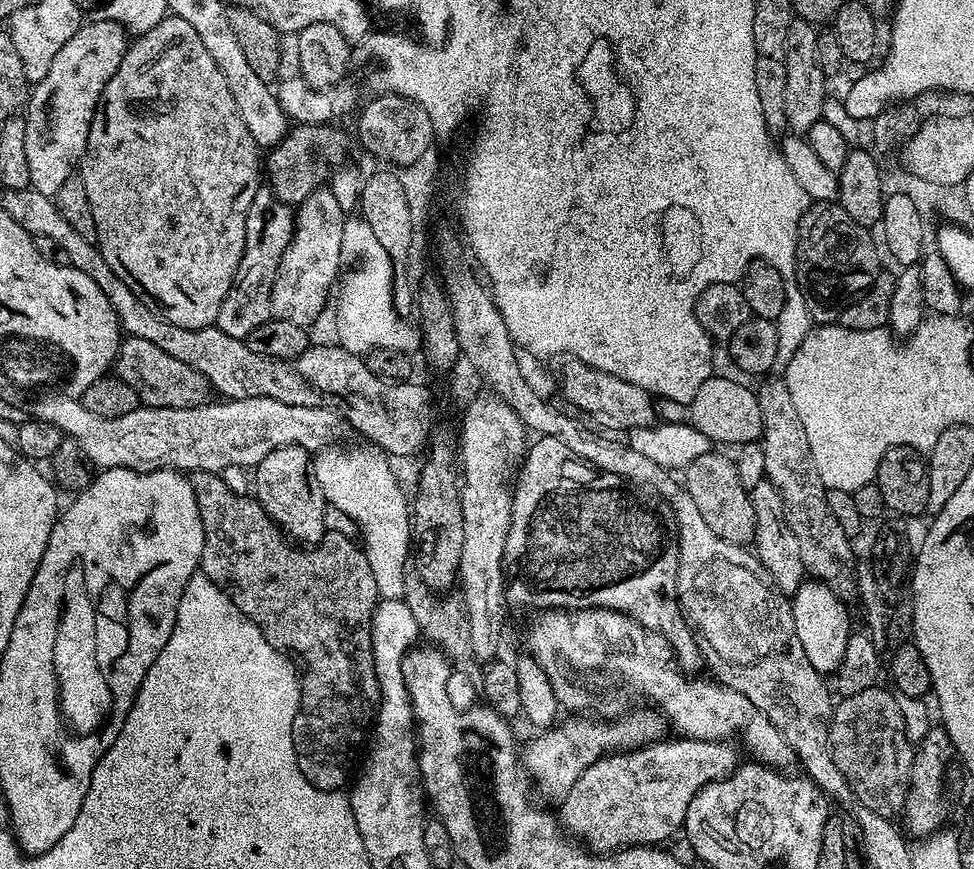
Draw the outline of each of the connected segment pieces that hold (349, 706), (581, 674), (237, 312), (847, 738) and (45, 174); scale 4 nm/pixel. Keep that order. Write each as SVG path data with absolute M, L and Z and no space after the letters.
M194 472L190 476L194 498L198 502L198 514L202 518L202 530L204 531L204 545L202 546L199 571L206 578L210 578L210 582L214 582L214 586L221 588L232 599L234 606L238 606L238 610L242 610L242 614L246 614L246 618L250 618L258 626L258 630L262 630L266 642L270 642L270 646L274 646L276 650L287 655L294 665L300 681L300 713L294 718L292 726L292 741L294 742L296 761L304 777L313 786L327 792L337 791L344 786L342 784L346 783L345 785L347 785L349 783L354 772L352 763L356 760L356 751L360 747L360 751L365 747L366 737L374 724L376 709L380 706L379 680L373 668L372 614L381 597L378 594L378 586L374 582L374 574L370 570L370 562L366 558L363 547L356 540L346 538L343 534L325 532L322 539L311 546L297 546L295 543L289 542L280 528L272 521L270 514L266 514L264 507L257 502L255 495L243 496L242 493L235 492L223 480L224 478L223 475L215 472Z
M582 608L579 610L544 610L539 613L540 616L532 625L528 628L528 648L530 651L531 659L536 661L538 667L544 671L546 678L550 682L550 686L554 690L556 695L557 705L561 709L564 708L565 713L568 714L591 714L596 718L615 718L625 711L629 707L628 704L632 700L632 696L645 696L649 700L649 705L655 706L660 715L664 717L665 721L669 725L672 724L677 728L679 735L681 737L687 738L689 740L723 740L727 741L728 736L732 736L735 732L740 732L740 736L744 739L744 744L748 747L748 752L753 761L759 762L769 768L774 768L777 770L788 770L791 764L795 765L797 763L796 755L794 750L790 746L790 742L786 742L786 738L782 738L782 734L774 726L774 722L770 722L770 718L766 718L766 714L762 714L757 710L753 704L748 703L747 698L742 694L738 694L738 690L730 690L725 684L717 684L715 679L707 678L708 680L696 680L700 678L693 678L691 675L685 674L678 667L673 655L672 646L669 644L668 640L664 636L660 635L659 632L650 632L648 629L643 628L642 625L636 623L631 616L627 616L625 612L615 612L609 608Z
M261 186L254 194L254 202L250 202L250 210L246 214L246 246L242 262L238 262L234 282L226 298L222 298L222 310L218 310L215 327L220 328L222 334L230 334L230 338L247 341L250 330L258 330L262 322L273 319L271 288L294 231L296 217L293 209L281 202L272 193L271 187Z
M881 685L868 687L857 694L841 697L833 707L830 724L830 748L834 764L847 780L853 799L879 816L895 817L903 809L908 793L910 770L913 769L913 741L905 730L905 718L898 707L897 695Z
M97 18L89 22L81 23L80 29L74 34L74 38L70 38L70 42L66 42L66 46L62 46L62 50L58 50L58 54L54 54L54 62L50 62L50 70L46 70L46 78L42 78L31 89L26 105L26 159L30 161L30 178L32 179L31 187L37 192L55 197L58 190L62 190L62 182L66 182L66 178L73 175L74 165L83 157L84 147L88 144L88 135L90 134L90 122L96 113L96 106L100 102L100 95L106 86L106 82L110 82L110 78L114 78L114 70L118 70L118 66L122 66L122 58L126 54L130 43L129 33L125 32L121 24L115 24L112 20Z

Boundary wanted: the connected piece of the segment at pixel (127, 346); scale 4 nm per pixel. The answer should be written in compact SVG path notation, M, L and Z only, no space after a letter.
M125 335L121 339L114 372L126 386L134 386L141 405L150 408L196 408L210 400L208 380L202 378L194 366L178 362L174 354L166 354L166 350L154 346L154 342L146 342L146 338Z

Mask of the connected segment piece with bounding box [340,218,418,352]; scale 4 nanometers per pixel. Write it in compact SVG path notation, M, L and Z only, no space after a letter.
M348 218L345 233L342 236L342 252L350 261L360 260L356 272L344 280L344 289L340 296L348 300L340 308L340 332L344 336L376 336L375 343L381 348L396 348L399 352L408 352L417 347L415 335L392 337L392 324L400 324L401 318L392 305L392 260L382 248L381 243L371 233L370 226L361 218Z

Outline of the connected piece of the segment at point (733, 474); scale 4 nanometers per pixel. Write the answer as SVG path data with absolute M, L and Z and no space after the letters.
M711 450L694 459L683 473L682 480L690 498L694 498L695 504L698 505L698 511L701 512L706 526L710 526L710 530L714 530L714 534L718 534L718 538L726 542L748 546L756 539L752 498L746 484L744 488L739 466L720 452L723 451Z

